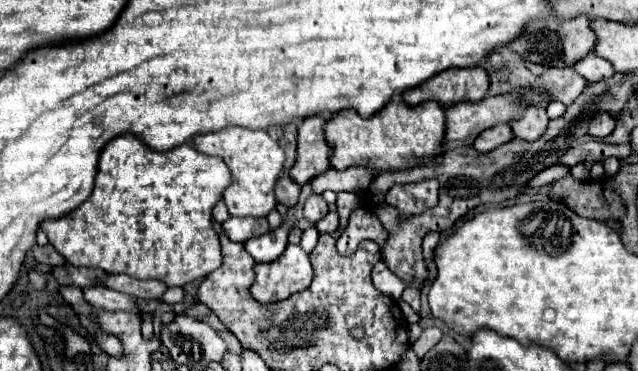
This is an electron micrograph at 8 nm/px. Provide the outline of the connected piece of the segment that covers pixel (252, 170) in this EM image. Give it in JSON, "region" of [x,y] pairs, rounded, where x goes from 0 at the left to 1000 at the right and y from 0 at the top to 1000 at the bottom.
{"region":[[[356,345],[346,356],[306,367],[303,394],[321,415],[346,420],[350,437],[359,447],[359,458],[365,469],[365,496],[350,518],[350,539],[353,539],[362,582],[412,588],[434,555],[431,496],[444,458],[447,410],[431,377],[425,377],[418,350]]]}

